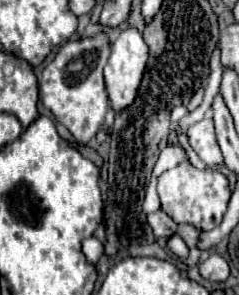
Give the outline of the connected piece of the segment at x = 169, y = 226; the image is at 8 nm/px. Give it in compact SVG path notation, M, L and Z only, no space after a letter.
M159 209L157 213L151 213L147 217L149 225L153 227L155 237L163 237L163 235L171 235L177 229L177 223L171 221L171 217L167 217L167 213L163 213L163 209Z

